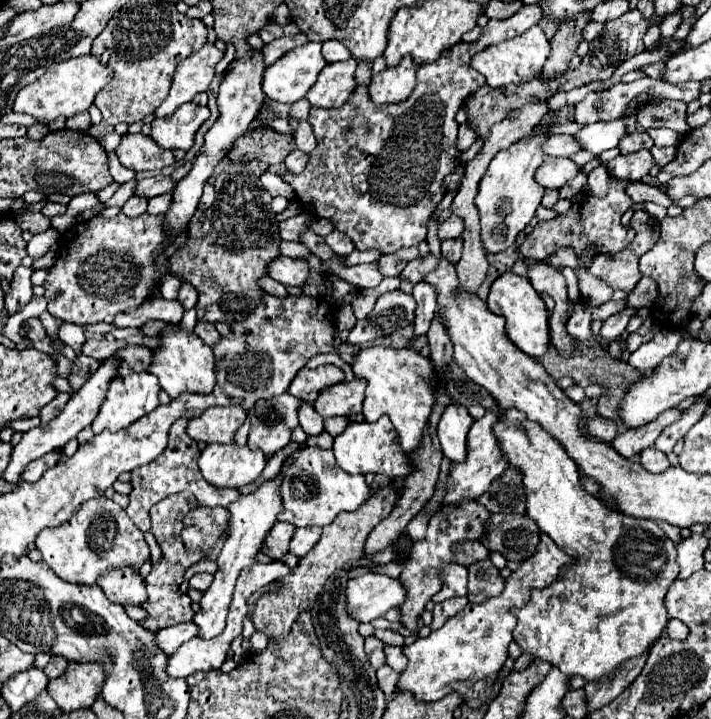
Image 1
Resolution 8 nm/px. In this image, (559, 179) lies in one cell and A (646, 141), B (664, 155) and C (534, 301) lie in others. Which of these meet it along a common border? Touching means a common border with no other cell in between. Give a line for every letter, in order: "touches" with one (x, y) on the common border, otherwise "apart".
A: apart
B: apart
C: apart

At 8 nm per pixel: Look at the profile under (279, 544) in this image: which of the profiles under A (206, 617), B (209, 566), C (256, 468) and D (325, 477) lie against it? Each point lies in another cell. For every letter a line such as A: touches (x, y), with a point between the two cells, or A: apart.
A: touches (267, 535)
B: apart
C: apart
D: touches (287, 522)

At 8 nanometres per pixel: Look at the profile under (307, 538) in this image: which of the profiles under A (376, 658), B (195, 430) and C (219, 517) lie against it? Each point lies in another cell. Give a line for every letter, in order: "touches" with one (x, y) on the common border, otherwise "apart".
A: apart
B: apart
C: apart

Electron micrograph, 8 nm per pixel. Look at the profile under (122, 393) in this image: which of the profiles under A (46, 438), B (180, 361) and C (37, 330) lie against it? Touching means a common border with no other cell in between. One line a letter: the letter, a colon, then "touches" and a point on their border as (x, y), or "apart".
A: touches (103, 399)
B: touches (155, 377)
C: apart

